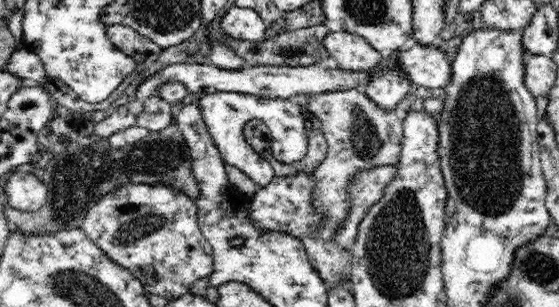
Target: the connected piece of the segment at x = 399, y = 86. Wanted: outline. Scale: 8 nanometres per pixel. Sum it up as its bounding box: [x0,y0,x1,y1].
[365,50,413,110]

